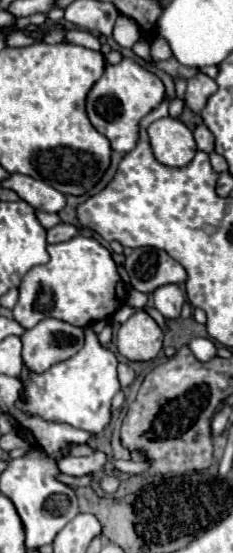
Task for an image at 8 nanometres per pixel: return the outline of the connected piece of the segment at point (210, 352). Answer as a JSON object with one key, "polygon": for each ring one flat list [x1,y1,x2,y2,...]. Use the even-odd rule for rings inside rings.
{"polygon":[[196,337,189,344,190,350,193,350,195,358,205,362,205,360,211,360,217,356,217,349,212,340,204,337]]}

